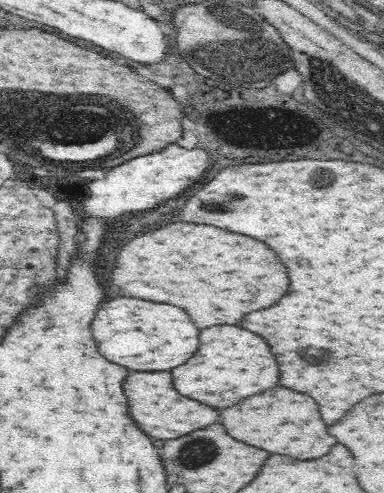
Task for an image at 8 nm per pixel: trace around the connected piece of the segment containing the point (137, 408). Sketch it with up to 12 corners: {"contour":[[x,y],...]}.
{"contour":[[168,371],[120,383],[134,425],[176,439],[216,423],[216,411],[172,395]]}

